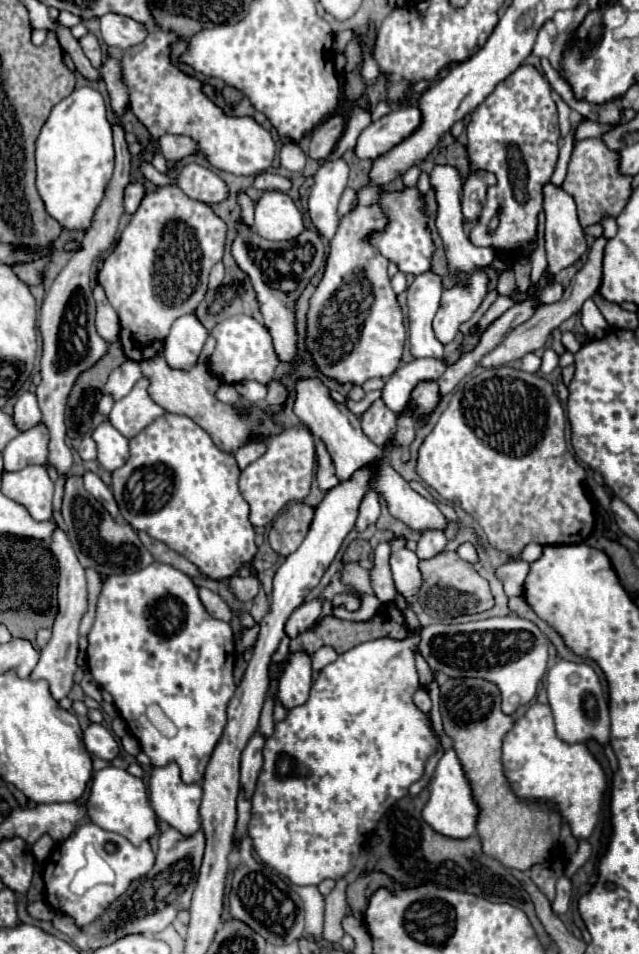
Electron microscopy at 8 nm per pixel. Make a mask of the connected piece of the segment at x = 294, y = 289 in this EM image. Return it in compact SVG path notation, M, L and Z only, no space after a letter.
M238 222L238 236L232 244L232 256L236 264L250 276L254 290L258 292L258 302L262 304L262 314L268 332L272 334L274 348L280 360L294 360L296 354L296 326L294 326L294 300L300 296L310 278L326 262L324 246L318 232L304 230L300 238L290 242L270 242L260 238L246 224Z

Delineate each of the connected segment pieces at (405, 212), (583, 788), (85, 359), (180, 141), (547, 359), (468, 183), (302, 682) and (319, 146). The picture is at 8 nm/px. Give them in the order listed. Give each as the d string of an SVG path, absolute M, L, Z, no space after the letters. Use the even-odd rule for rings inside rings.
M404 186L402 190L382 190L378 194L378 202L384 210L384 216L388 218L386 226L382 230L374 230L368 236L370 246L374 246L388 262L394 262L398 270L406 276L418 276L430 270L430 262L434 256L434 242L428 228L428 214L426 214L426 202L418 186Z
M532 704L524 716L514 720L512 730L502 740L504 776L518 800L552 802L570 824L576 840L586 840L598 824L604 792L609 788L606 775L590 750L582 744L566 744L554 734L552 710L548 704Z
M114 126L114 150L116 150L116 164L114 164L114 174L106 186L104 198L100 206L94 212L92 226L86 230L86 236L82 240L82 248L70 258L66 268L58 274L54 284L50 286L44 302L42 302L42 312L40 312L40 334L42 334L42 356L40 356L40 374L42 382L36 388L38 404L42 410L42 424L48 428L48 464L58 470L58 480L54 482L54 510L60 512L62 508L62 496L64 496L64 482L68 476L68 470L72 466L72 452L66 446L66 426L64 426L64 410L66 410L66 400L70 394L70 388L74 386L74 380L90 366L96 364L106 354L108 344L98 336L94 318L96 318L96 302L92 298L92 268L94 262L102 252L106 252L116 236L118 220L122 216L122 194L126 184L130 182L130 154L128 154L128 144L124 140L124 128Z
M164 134L158 142L160 142L160 150L166 160L182 160L186 156L202 156L202 152L194 150L194 140L188 136Z
M548 348L546 352L544 352L544 356L542 356L542 372L544 374L550 374L554 368L558 366L558 354L552 350L552 348Z
M470 170L468 178L462 184L462 212L466 220L476 220L478 212L486 202L486 190L496 184L492 172L486 170Z
M304 650L290 652L286 668L280 676L278 700L290 710L306 702L312 686L312 656Z
M340 114L332 116L330 120L326 120L324 124L320 124L314 132L312 132L312 140L310 140L310 148L308 148L308 156L312 160L324 160L336 146L338 138L344 132L344 118Z

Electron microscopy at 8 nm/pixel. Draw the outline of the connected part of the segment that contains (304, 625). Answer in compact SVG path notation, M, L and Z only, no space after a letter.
M314 598L310 602L304 602L298 610L294 610L286 622L286 634L290 638L298 636L300 632L306 632L310 630L318 618L320 618L320 612L322 612L322 598Z

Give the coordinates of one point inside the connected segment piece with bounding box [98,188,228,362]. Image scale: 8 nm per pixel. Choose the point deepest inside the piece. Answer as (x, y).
(158, 270)

